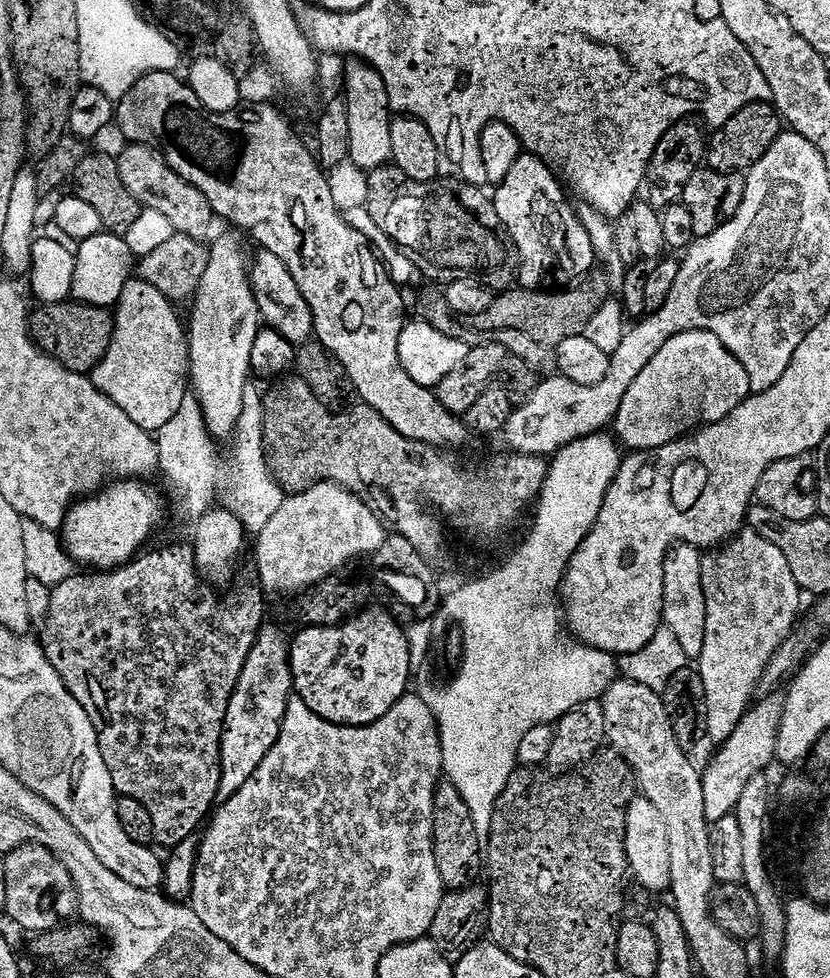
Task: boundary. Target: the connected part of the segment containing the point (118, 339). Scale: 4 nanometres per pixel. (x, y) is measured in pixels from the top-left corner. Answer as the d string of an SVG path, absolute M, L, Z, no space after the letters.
M132 278L128 281L128 285L122 290L121 298L115 305L114 315L116 318L116 333L110 342L110 350L106 350L106 358L102 358L102 362L97 368L92 369L90 378L95 381L97 387L102 389L115 404L122 406L122 410L126 410L126 414L130 414L130 418L134 418L134 422L138 422L138 426L142 426L147 432L156 434L160 428L166 426L166 422L174 418L174 414L181 409L185 400L190 396L190 361L188 359L188 337L186 335L185 325L180 325L180 316L175 312L173 301L164 295L162 290L158 290L152 284L141 278Z

